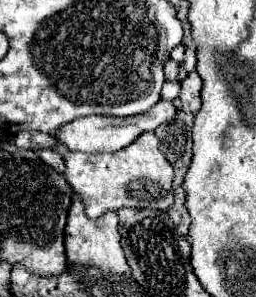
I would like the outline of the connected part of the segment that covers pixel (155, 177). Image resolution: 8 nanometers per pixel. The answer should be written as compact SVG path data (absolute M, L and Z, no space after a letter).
M154 132L142 134L132 146L126 146L118 152L104 152L104 154L82 154L82 152L68 152L66 158L66 180L70 182L72 190L80 194L86 216L96 220L104 212L118 210L118 208L154 208L154 210L168 210L174 204L174 168L166 160L166 156L158 148L158 138Z

